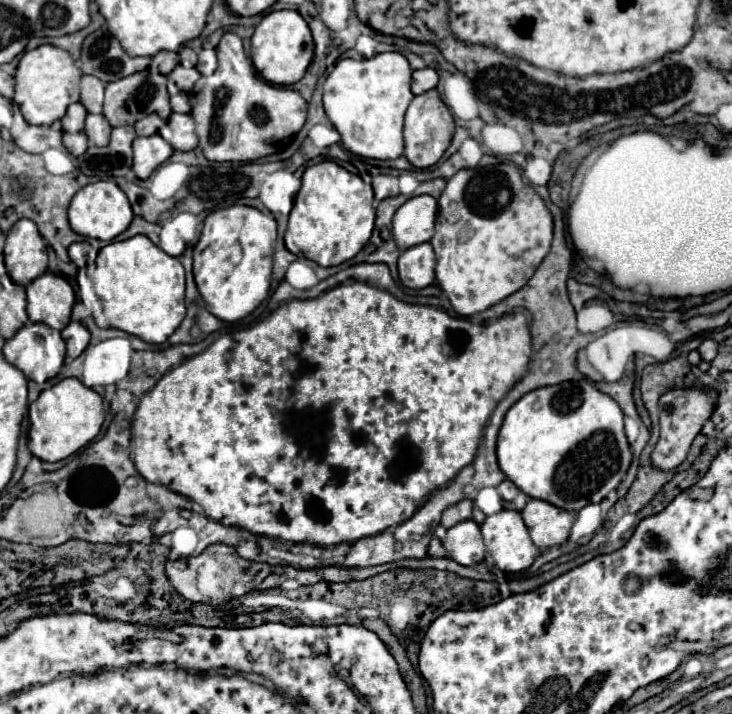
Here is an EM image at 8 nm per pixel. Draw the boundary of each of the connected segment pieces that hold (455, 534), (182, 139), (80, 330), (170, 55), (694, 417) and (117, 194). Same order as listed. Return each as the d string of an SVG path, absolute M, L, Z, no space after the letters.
M473 519L461 521L447 529L447 539L443 541L447 555L459 565L477 565L485 559L485 545L479 533L479 525Z
M171 113L167 124L160 129L160 135L167 140L175 151L187 152L197 147L197 133L193 117Z
M71 321L71 323L61 331L61 335L63 335L65 343L67 343L67 355L69 355L71 359L79 357L79 355L85 351L85 347L89 345L89 331L87 331L81 323Z
M161 51L153 57L148 70L150 73L167 75L169 71L175 69L175 65L179 65L179 55L175 52Z
M671 389L661 397L661 401L659 401L661 437L651 453L651 463L655 469L673 471L675 467L679 467L685 461L693 439L697 437L697 433L701 431L705 421L711 417L713 407L715 407L715 399L709 389Z
M97 181L83 187L71 201L69 207L69 223L83 237L111 241L119 233L123 233L133 221L133 209L127 195L117 187L115 181Z

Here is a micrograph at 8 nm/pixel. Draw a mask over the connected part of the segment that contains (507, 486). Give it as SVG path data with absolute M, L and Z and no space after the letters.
M505 479L505 481L497 487L497 491L499 491L499 495L501 495L505 501L513 501L515 495L519 493L519 489L517 489L509 479Z

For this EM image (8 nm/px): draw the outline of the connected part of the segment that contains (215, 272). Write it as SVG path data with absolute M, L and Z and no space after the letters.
M233 205L207 215L201 239L193 251L193 275L209 313L233 323L247 317L269 295L275 239L275 219L259 209Z

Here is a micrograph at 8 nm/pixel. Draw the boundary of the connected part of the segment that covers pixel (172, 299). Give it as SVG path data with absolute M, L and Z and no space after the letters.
M135 235L125 241L113 241L113 243L105 245L101 251L98 250L97 261L83 268L77 267L77 269L77 277L79 277L79 271L85 269L85 275L93 283L95 295L101 299L101 311L105 313L109 327L100 328L121 329L125 333L141 337L147 343L163 343L179 327L179 323L185 317L187 309L185 309L183 265L179 263L177 257L171 257L165 251L161 251L157 245L153 245L145 235Z

